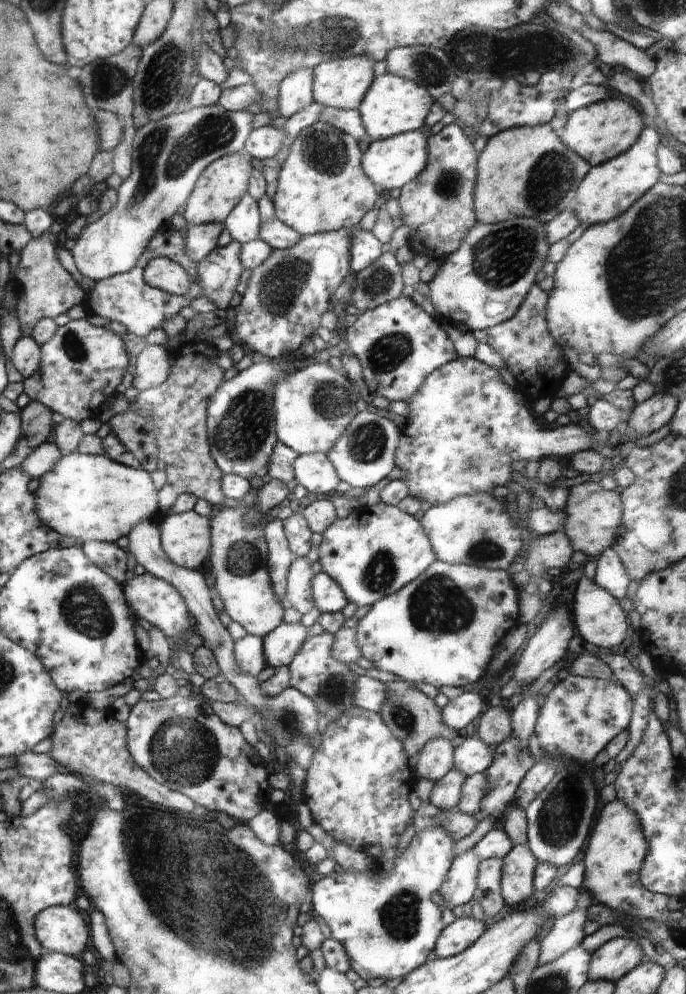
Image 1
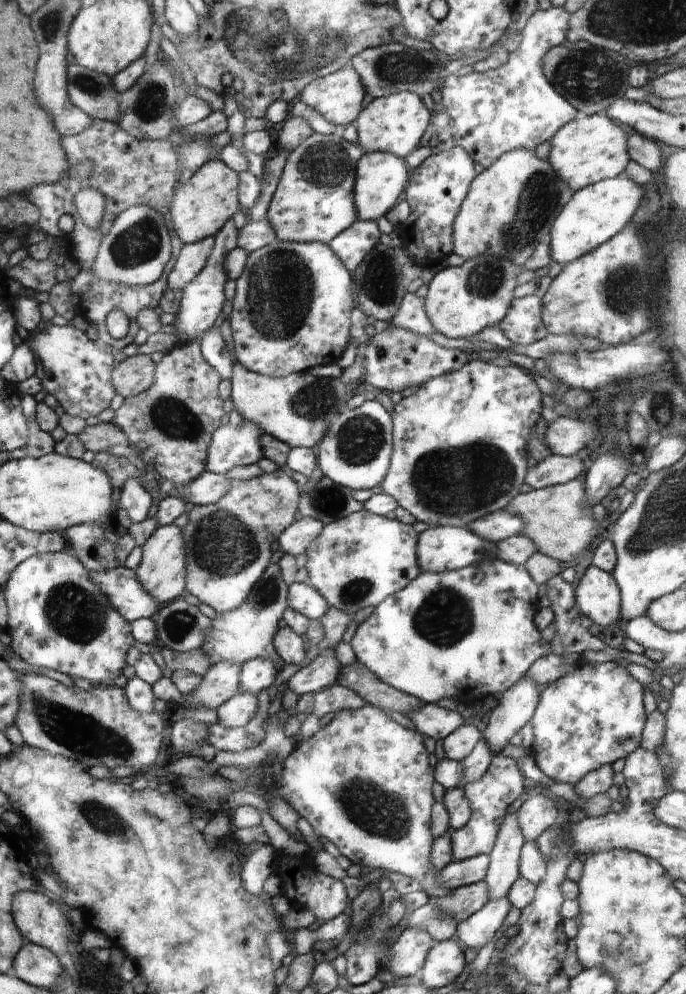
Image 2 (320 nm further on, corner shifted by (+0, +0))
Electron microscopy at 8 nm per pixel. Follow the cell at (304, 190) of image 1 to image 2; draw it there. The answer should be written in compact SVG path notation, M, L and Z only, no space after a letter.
M312 133L288 156L278 186L272 195L267 222L280 241L328 244L356 221L353 188L357 162L364 151L358 144L346 142L341 133Z

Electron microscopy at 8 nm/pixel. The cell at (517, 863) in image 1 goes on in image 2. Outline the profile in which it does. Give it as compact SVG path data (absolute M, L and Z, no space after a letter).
M490 899L484 908L457 924L455 939L463 948L482 948L499 932L511 908L508 899Z

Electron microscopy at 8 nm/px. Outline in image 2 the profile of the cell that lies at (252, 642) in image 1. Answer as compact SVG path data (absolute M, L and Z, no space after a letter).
M222 661L210 666L189 694L190 709L216 710L240 689L241 664Z

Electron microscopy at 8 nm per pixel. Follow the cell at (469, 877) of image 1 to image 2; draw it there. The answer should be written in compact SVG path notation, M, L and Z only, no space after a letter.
M416 928L405 929L395 940L391 950L391 965L387 967L398 978L412 976L422 968L426 955L434 940L425 932Z

